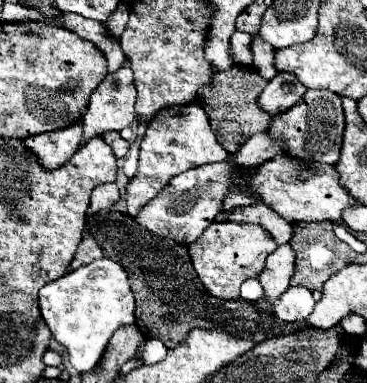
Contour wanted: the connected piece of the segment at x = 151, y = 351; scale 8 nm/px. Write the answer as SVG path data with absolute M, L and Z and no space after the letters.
M149 339L145 343L142 360L143 366L163 360L168 353L167 347L158 339Z

